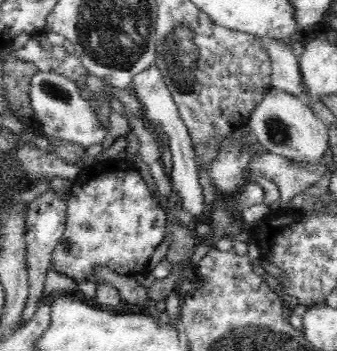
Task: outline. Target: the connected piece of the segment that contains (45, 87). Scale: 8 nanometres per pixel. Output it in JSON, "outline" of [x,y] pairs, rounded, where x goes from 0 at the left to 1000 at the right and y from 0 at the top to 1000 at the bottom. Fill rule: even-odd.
{"outline":[[[110,208],[92,225],[92,299],[122,350],[128,385],[145,396],[187,396],[246,419],[300,407],[318,385],[318,368],[288,339],[288,322],[270,311],[264,288],[240,276],[240,248],[228,231],[175,214],[175,208]]]}

